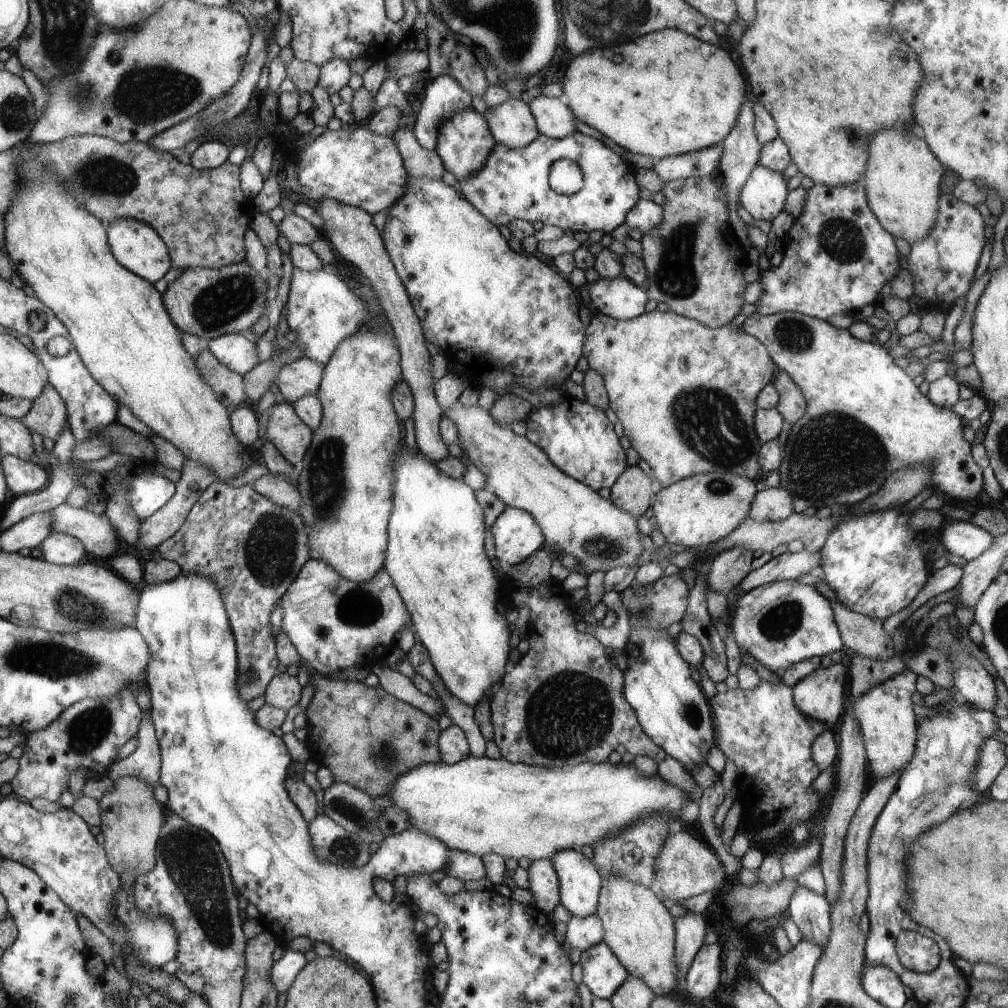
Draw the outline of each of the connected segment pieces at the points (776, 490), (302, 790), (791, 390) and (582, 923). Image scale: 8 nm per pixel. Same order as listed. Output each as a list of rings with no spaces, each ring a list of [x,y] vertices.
[[[779,486],[759,492],[752,505],[751,517],[754,522],[782,522],[794,513],[792,494]]]
[[[292,760],[287,778],[287,791],[295,801],[295,805],[302,811],[303,817],[310,824],[311,820],[321,814],[321,802],[317,800],[315,792],[304,782],[305,766],[306,762]]]
[[[777,372],[772,383],[779,391],[779,404],[775,406],[776,410],[786,422],[796,424],[806,410],[806,399],[802,391],[786,372]]]
[[[596,914],[584,918],[574,916],[560,928],[562,939],[568,942],[570,948],[585,951],[604,940],[604,928]]]

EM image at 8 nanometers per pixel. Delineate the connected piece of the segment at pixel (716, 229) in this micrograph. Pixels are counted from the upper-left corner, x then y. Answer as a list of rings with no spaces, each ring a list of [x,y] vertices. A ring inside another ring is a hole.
[[[708,177],[666,181],[661,191],[666,196],[664,220],[660,226],[656,226],[656,230],[644,232],[641,239],[642,258],[648,274],[647,294],[658,303],[664,302],[670,311],[696,319],[696,322],[701,322],[704,326],[726,326],[740,314],[744,304],[742,294],[746,288],[746,282],[742,278],[742,257],[746,252],[742,252],[736,236],[730,230],[726,196],[714,180]],[[736,250],[742,252],[740,258],[736,258]]]

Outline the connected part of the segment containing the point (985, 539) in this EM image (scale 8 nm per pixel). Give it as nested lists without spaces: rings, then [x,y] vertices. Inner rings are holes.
[[[965,521],[950,522],[939,527],[939,539],[950,554],[962,556],[968,561],[982,556],[994,542],[988,530]]]

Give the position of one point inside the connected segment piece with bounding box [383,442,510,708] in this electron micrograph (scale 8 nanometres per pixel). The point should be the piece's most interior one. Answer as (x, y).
(436, 558)

